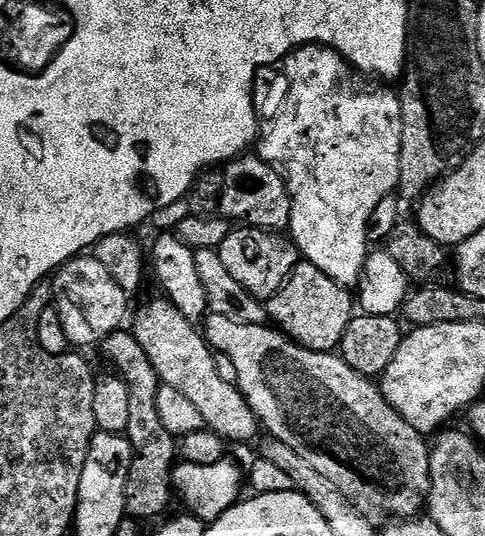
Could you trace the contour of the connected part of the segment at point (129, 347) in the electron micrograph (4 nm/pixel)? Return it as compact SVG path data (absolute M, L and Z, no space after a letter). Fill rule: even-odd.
M116 331L104 337L101 350L107 356L114 372L123 378L129 387L129 427L126 438L135 448L135 461L129 467L127 480L127 517L155 517L167 509L173 499L172 469L177 464L177 441L165 426L161 424L161 415L157 415L157 391L160 387L159 376L149 363L149 355L137 343L134 332Z

